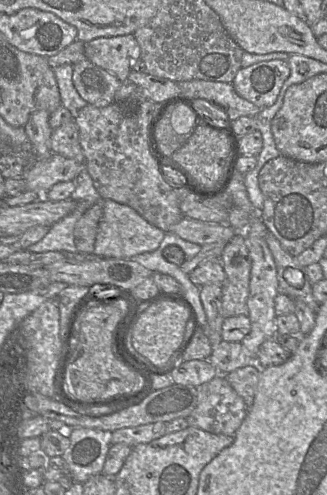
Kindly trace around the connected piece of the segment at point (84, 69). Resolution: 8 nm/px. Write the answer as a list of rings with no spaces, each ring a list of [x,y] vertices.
[[[85,59],[73,65],[73,85],[87,104],[106,107],[114,100],[122,82],[110,72]]]

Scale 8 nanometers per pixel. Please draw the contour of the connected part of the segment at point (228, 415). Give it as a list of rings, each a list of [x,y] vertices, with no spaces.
[[[218,374],[211,381],[198,386],[198,404],[191,414],[186,418],[188,420],[189,426],[200,428],[204,431],[223,434],[228,436],[234,436],[238,428],[245,419],[248,406],[246,405],[244,399],[237,394],[237,392],[231,387],[226,378],[226,374]]]

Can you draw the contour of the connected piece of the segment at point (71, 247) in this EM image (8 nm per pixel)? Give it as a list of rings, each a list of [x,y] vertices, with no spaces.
[[[80,203],[72,213],[53,224],[48,233],[37,243],[31,245],[27,251],[43,253],[49,251],[78,252],[75,239],[74,227],[82,214],[95,203]]]

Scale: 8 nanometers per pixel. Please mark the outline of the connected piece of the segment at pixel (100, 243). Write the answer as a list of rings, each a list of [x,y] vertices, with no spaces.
[[[102,199],[102,207],[94,255],[102,258],[133,259],[138,254],[155,251],[160,246],[165,232],[149,223],[133,208],[110,199]]]

